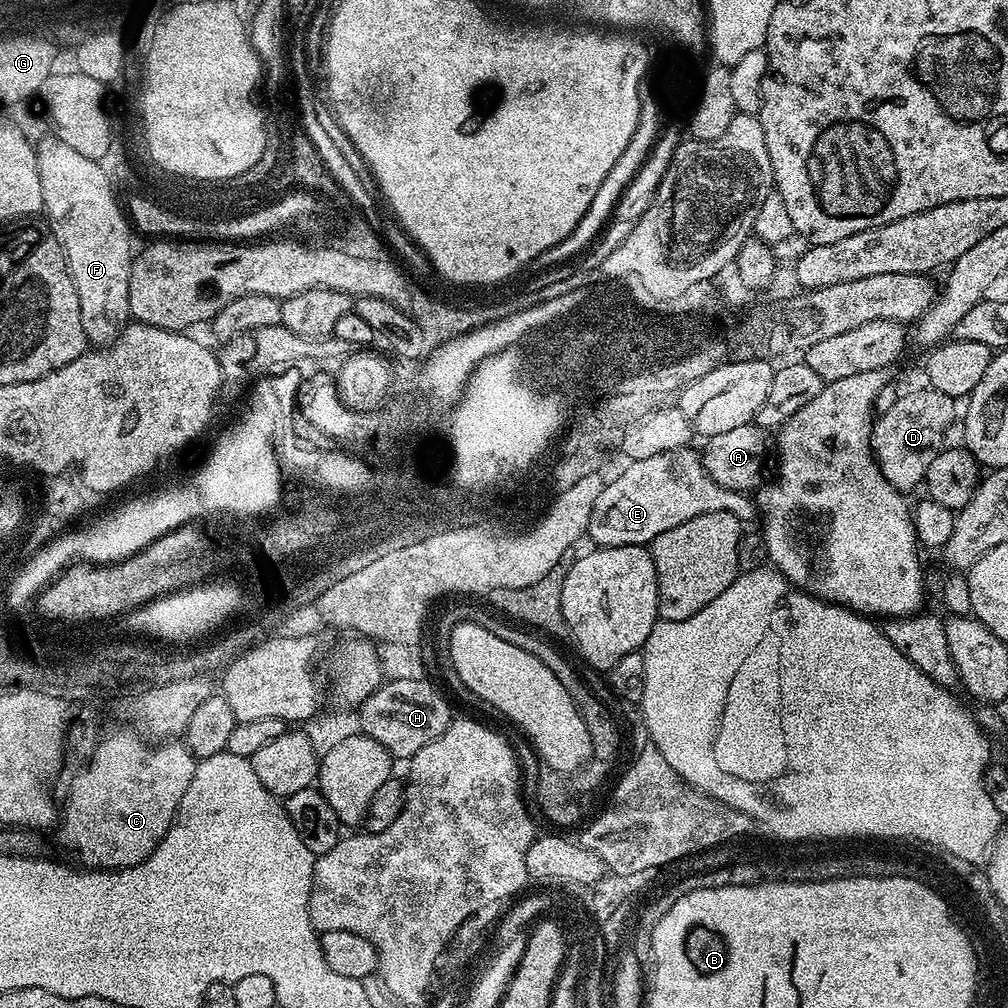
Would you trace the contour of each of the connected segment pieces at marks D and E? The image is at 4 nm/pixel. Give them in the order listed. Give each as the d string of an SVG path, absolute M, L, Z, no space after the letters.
M923 386L917 392L905 391L898 398L894 406L886 413L875 417L872 426L872 450L879 463L879 468L883 476L891 485L905 494L911 493L910 490L917 488L923 483L926 469L934 458L940 453L945 445L944 431L952 424L952 419L956 416L957 401L950 394L942 394L937 388Z
M695 447L675 448L650 458L631 461L621 476L609 479L598 502L594 502L587 535L602 548L631 544L651 545L658 534L682 526L690 518L707 512L729 512L742 522L757 519L758 508L751 495L718 486L704 469L704 461Z

